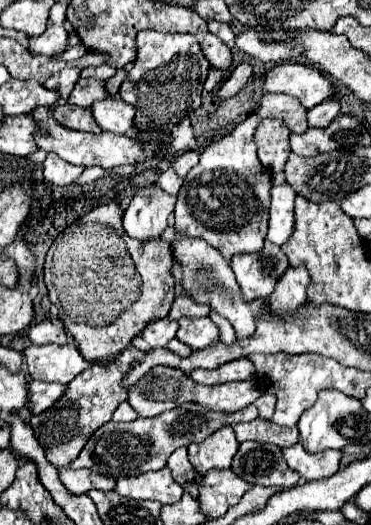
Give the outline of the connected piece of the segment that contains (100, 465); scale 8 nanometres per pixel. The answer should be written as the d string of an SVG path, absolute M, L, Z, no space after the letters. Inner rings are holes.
M183 403L181 407L177 407L173 411L165 411L153 419L137 417L131 423L109 421L89 437L87 445L83 447L79 457L69 465L69 469L91 469L93 467L93 471L109 475L113 479L135 477L135 475L141 475L147 471L157 471L157 469L165 467L169 455L177 447L189 447L191 443L201 443L213 431L217 431L225 425L235 425L239 421L251 421L257 417L259 415L257 415L255 405L249 405L231 415L223 415L223 413L209 411L197 403Z

